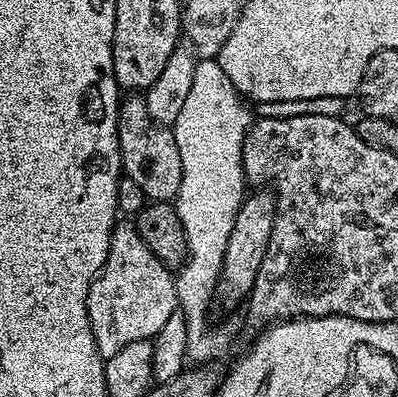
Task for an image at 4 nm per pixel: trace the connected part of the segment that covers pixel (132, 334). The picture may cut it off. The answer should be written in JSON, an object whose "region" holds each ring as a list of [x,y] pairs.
{"region":[[[118,223],[111,234],[101,273],[89,283],[87,294],[87,314],[101,357],[115,354],[115,350],[127,346],[127,342],[152,340],[178,308],[174,273],[147,250],[147,242],[139,238],[132,223]]]}

